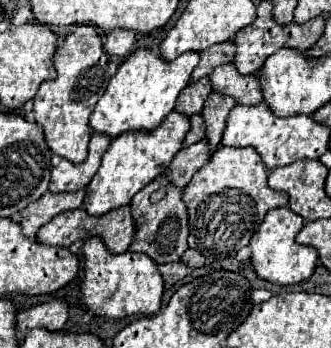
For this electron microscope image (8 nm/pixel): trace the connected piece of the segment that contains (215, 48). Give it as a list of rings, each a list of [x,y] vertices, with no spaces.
[[[225,40],[225,42],[221,42],[221,44],[213,44],[213,46],[209,46],[207,50],[203,50],[203,52],[201,52],[201,62],[199,62],[197,68],[193,70],[193,80],[191,80],[191,82],[199,80],[199,78],[203,78],[203,76],[209,76],[209,74],[215,70],[215,66],[219,66],[219,64],[233,62],[233,58],[235,58],[235,48],[237,48],[237,44],[235,44],[233,40]]]

